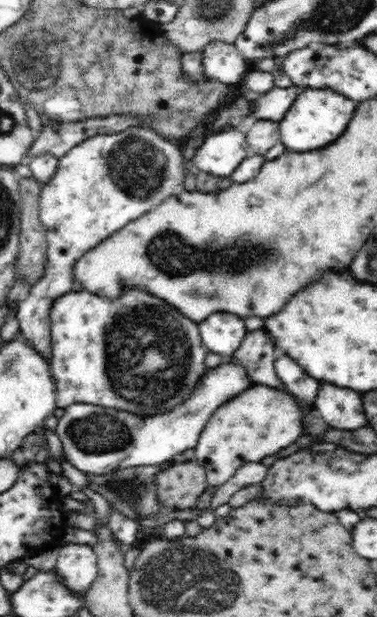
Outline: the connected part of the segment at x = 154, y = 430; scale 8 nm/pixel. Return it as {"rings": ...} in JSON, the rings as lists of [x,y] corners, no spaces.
{"rings":[[[232,357],[232,360],[215,367],[206,367],[200,386],[184,402],[162,414],[142,416],[94,404],[71,404],[64,409],[55,430],[62,441],[61,459],[92,475],[108,475],[122,468],[162,464],[185,450],[193,449],[218,407],[254,385],[258,384],[251,381],[247,370]]]}

